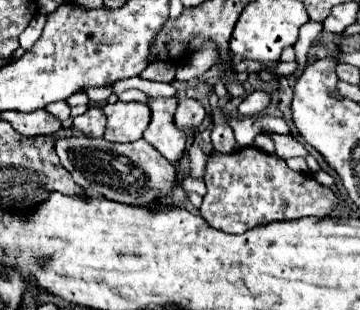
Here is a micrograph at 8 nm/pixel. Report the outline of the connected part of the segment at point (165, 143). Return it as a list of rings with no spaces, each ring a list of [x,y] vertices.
[[[150,97],[148,107],[152,111],[150,125],[144,131],[144,139],[160,151],[170,163],[178,163],[186,153],[186,133],[174,127],[174,109],[178,101],[174,97]]]

